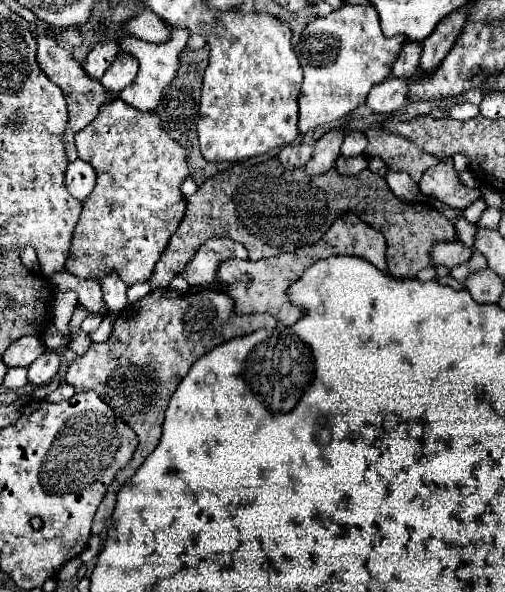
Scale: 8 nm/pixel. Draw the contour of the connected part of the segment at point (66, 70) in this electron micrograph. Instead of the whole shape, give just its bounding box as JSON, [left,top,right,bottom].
[37,36,111,162]

